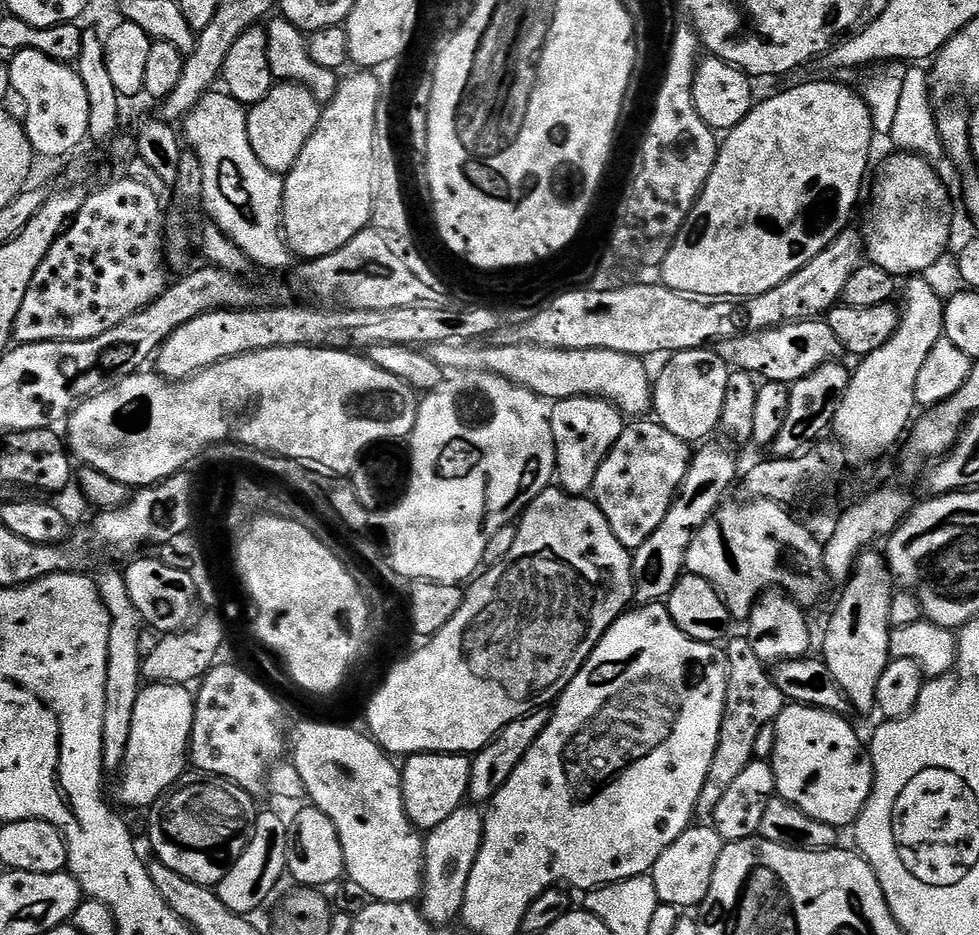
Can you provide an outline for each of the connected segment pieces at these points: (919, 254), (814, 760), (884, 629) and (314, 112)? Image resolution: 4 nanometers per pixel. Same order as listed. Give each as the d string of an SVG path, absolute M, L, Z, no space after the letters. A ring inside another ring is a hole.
M897 151L884 164L872 188L872 225L866 228L866 256L897 278L916 278L944 256L952 236L948 188L920 155Z
M789 703L778 714L776 719L776 741L774 754L770 761L776 779L776 791L779 799L790 802L802 810L802 814L810 814L810 818L818 818L818 822L826 822L837 830L855 825L860 811L872 793L872 758L860 745L860 736L844 721L839 712L827 712L821 708L811 708L805 704Z
M865 550L856 560L856 568L843 585L844 593L828 620L828 629L824 632L824 665L830 670L834 682L842 686L849 705L860 712L873 711L876 708L876 695L878 694L878 678L882 678L882 670L886 670L890 659L890 602L894 595L894 584L890 579L888 566L883 555L876 550Z
M273 83L266 98L248 108L248 137L250 146L254 146L254 154L258 154L258 162L262 162L266 170L287 174L294 162L298 162L302 146L310 142L310 134L314 134L320 125L321 111L321 101L316 100L314 94L302 85Z

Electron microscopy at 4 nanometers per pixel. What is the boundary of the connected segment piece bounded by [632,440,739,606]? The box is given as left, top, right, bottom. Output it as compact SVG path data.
M715 440L703 443L693 453L692 462L687 470L687 476L683 480L683 485L672 501L670 510L667 511L666 518L662 520L662 524L658 529L640 546L635 549L632 560L632 578L633 578L633 597L639 605L657 603L667 599L669 593L672 592L673 586L677 584L685 569L685 556L689 550L689 544L696 536L698 529L702 527L716 512L717 508L725 499L724 494L729 490L735 478L738 478L738 466L736 458L732 454L733 449Z

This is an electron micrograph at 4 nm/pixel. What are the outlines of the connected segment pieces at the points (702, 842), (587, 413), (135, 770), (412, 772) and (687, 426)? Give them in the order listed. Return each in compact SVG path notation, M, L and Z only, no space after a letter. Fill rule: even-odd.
M690 826L678 838L674 838L674 842L662 850L658 862L654 862L650 875L661 904L669 904L681 910L696 910L703 904L706 894L710 894L710 882L714 882L714 866L718 866L718 858L726 841L711 826L696 827Z
M575 396L551 405L552 433L556 443L556 476L559 487L574 496L591 493L598 466L624 432L626 417L615 404L599 396Z
M149 683L141 687L138 706L134 706L134 723L130 743L126 746L126 758L118 773L120 800L126 807L151 809L157 798L174 788L185 775L190 764L195 713L196 701L185 685Z
M421 752L403 761L400 773L404 809L410 822L418 830L437 828L454 810L458 810L468 796L470 786L471 759L464 754L441 754Z
M711 347L691 348L685 352L673 352L667 357L668 365L657 375L652 389L652 408L655 419L670 434L678 434L678 438L689 442L704 442L719 429L722 414L722 398L726 398L726 382L730 371L728 363L720 356L719 351Z

